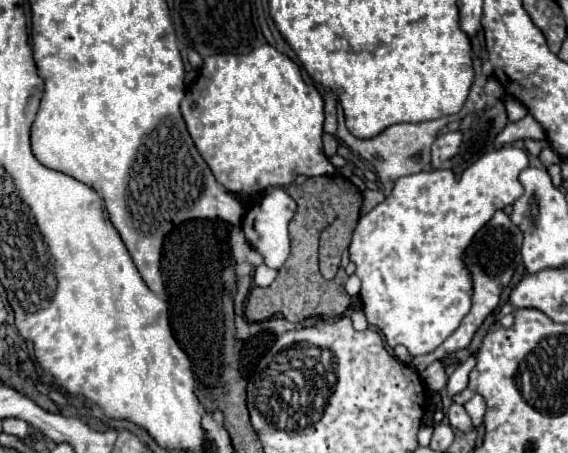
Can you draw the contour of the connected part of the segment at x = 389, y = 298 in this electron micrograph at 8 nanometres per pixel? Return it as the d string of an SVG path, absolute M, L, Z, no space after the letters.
M505 144L497 150L485 152L479 160L467 166L461 176L453 170L423 170L419 174L403 176L395 182L391 194L367 212L353 230L353 240L349 246L349 260L357 266L355 274L361 278L361 300L363 312L371 326L377 326L387 344L395 348L403 344L411 356L421 356L433 352L455 328L459 328L463 316L471 310L471 272L463 264L463 252L471 244L487 220L501 208L513 204L521 194L523 186L519 182L521 170L529 166L527 152L523 148Z

